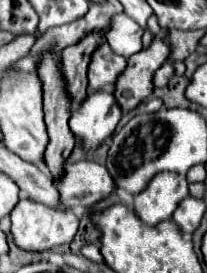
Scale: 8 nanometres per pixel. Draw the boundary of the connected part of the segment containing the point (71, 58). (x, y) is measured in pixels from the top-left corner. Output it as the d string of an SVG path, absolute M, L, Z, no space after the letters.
M94 30L92 34L86 34L80 42L62 50L60 66L64 66L64 78L68 78L68 94L72 94L72 102L76 104L80 104L86 98L86 88L88 88L86 70L92 52L100 46L102 40L104 40L104 30Z

